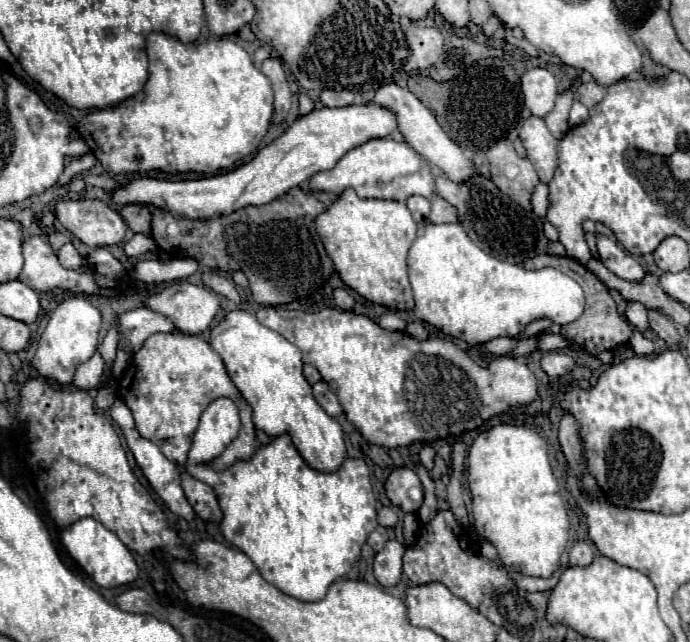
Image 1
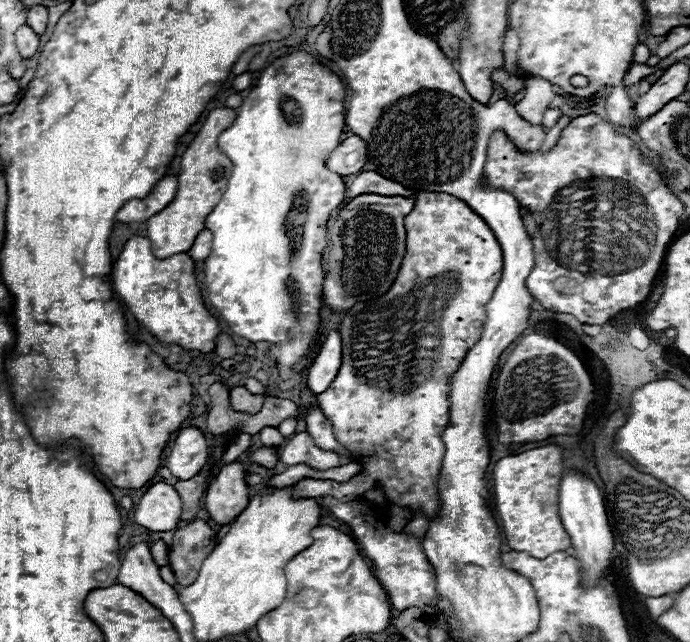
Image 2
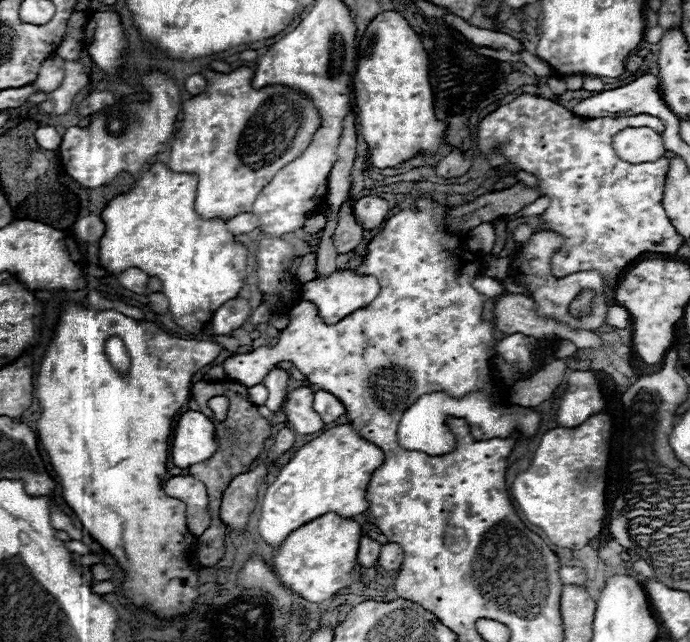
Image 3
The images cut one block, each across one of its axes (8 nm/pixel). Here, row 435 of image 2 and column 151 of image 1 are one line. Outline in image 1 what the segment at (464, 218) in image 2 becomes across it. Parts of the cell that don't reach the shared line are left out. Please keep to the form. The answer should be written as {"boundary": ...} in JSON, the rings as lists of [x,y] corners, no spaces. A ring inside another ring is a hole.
{"boundary":[[[172,332],[172,334],[152,334],[138,352],[134,352],[130,366],[126,368],[124,376],[120,378],[118,398],[126,402],[134,416],[134,428],[138,434],[150,442],[154,442],[160,452],[174,462],[180,470],[186,462],[186,454],[192,446],[192,436],[198,428],[200,414],[218,396],[228,396],[240,408],[240,436],[238,436],[238,460],[248,460],[254,452],[256,442],[256,428],[252,424],[252,410],[248,402],[242,398],[234,382],[230,380],[222,358],[218,352],[200,336]],[[162,408],[168,408],[170,414],[164,422]]]}

